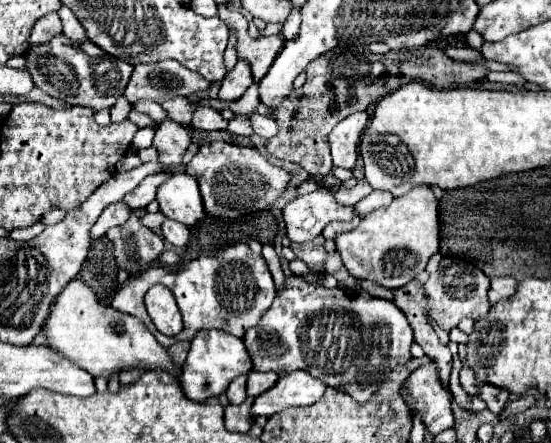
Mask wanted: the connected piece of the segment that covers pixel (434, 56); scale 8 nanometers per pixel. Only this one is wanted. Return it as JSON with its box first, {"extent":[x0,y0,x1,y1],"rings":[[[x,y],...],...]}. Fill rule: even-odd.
{"extent":[265,45,487,179],"rings":[[[355,45],[337,47],[319,55],[307,65],[305,73],[307,81],[301,89],[293,91],[281,105],[269,107],[269,113],[279,125],[279,131],[275,137],[267,139],[265,149],[267,153],[283,161],[301,165],[311,177],[321,179],[329,175],[333,167],[327,135],[333,125],[337,125],[337,121],[345,119],[355,111],[365,111],[369,103],[399,89],[403,83],[421,79],[435,87],[455,87],[483,79],[487,75],[487,69],[475,63],[457,63],[449,57],[445,67],[445,53],[435,47],[419,47],[413,51],[389,51],[385,55],[377,55],[371,53],[365,45]]]}

